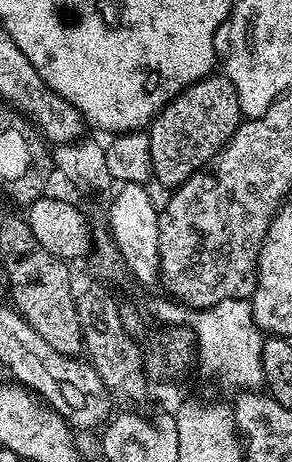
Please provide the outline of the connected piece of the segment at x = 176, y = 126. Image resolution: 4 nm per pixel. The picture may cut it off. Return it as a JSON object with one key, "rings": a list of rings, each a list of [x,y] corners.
{"rings":[[[228,78],[225,82],[208,80],[208,86],[199,86],[196,82],[194,86],[196,90],[192,90],[188,98],[178,96],[180,110],[176,110],[176,114],[164,114],[164,118],[156,115],[146,130],[152,161],[151,177],[167,188],[180,186],[180,180],[190,170],[213,161],[242,121],[238,92]]]}

